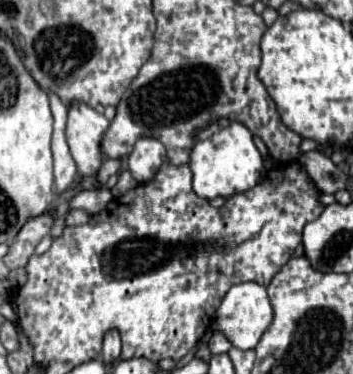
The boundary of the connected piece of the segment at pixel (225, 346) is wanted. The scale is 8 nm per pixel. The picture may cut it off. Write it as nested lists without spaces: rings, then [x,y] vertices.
[[[215,331],[211,335],[211,341],[209,341],[209,349],[213,355],[219,355],[219,353],[227,353],[231,349],[231,341],[227,341],[227,337],[219,331]]]

